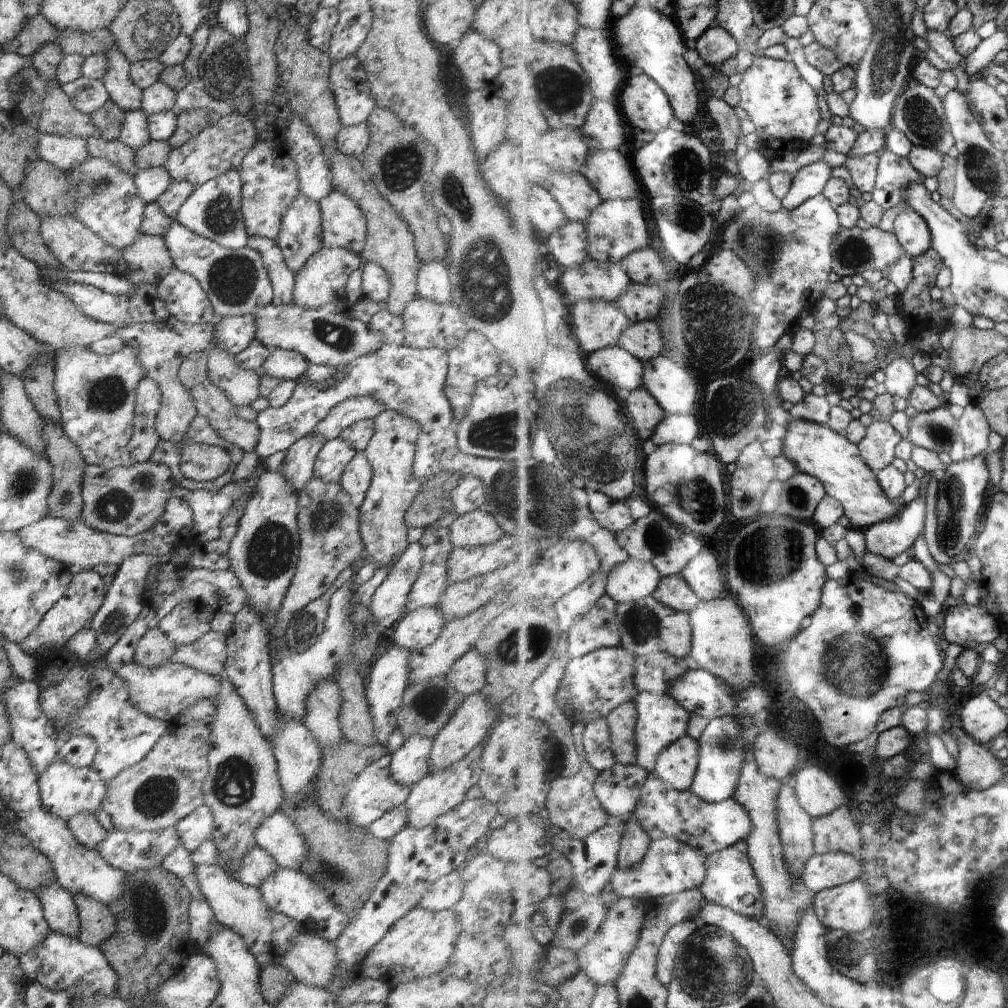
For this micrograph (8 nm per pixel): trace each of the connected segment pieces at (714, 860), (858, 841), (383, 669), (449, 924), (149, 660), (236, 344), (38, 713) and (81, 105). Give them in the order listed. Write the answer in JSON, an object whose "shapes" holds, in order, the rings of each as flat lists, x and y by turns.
{"shapes":[[[742,841,725,848,724,852,716,852,716,856,708,856,708,884,704,884,702,892,708,900,726,904,744,916,764,918,767,897,764,896,764,886,760,878,754,872,750,850,749,842]],[[848,806,836,810,832,816,813,819,816,836,816,852,820,855,830,852,850,852,862,850,862,830,852,818]],[[393,645,380,658,372,661,372,670,370,670,370,676,368,676,365,696,366,700,368,700,368,710,372,714,374,736,376,736,378,745,386,746,390,734,397,728,398,708,402,704,404,690,406,690,406,686,409,683,408,653,408,650]],[[416,907,406,912,400,920,396,920,396,924,392,925,388,934,368,951,362,960,364,975,395,987,398,984,444,973,450,964,458,932,460,924,454,910,428,912]],[[151,628,136,645,133,661,146,668,158,668,170,663,176,645,159,629]],[[254,314,221,318,214,325,214,336,218,348,226,350,228,354,244,352,256,338,256,318]],[[22,679,16,680,12,688,6,688,4,690,4,708,8,712,8,718,10,718,10,726,12,726,12,739,20,748,24,749,28,760,32,762,32,768,36,770,38,778,40,774,52,766,53,761,58,760,58,747,59,743,52,740,51,736,48,736,47,725,48,718,44,716,44,712,40,710,40,704,38,700,39,688,36,681,23,681]],[[88,77,77,78,61,87,72,101,72,106,84,114,91,115,111,100,103,82]]]}

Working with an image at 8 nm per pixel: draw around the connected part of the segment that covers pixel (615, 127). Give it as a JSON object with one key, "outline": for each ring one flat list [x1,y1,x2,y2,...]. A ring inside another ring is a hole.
{"outline":[[598,102,584,128,588,140,592,140,594,152,620,148,626,142,626,128,622,116,612,102]]}

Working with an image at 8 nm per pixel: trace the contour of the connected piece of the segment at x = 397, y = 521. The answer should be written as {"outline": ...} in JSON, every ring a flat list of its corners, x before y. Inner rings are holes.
{"outline":[[384,411,373,418,374,434,363,450,372,468,370,488,366,491,360,511,360,536,364,541,366,560,379,568,394,564,399,554,409,545,408,528,404,517,416,494,422,488,421,479,412,474,416,440,420,434,420,424,400,412]]}

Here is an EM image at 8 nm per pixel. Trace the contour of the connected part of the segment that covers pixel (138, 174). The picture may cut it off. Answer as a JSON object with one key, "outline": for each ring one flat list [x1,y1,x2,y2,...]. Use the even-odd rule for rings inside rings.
{"outline":[[154,167,146,170,136,169,133,181,137,188,137,196,147,205,156,202,164,191,168,190,172,180,164,167]]}

